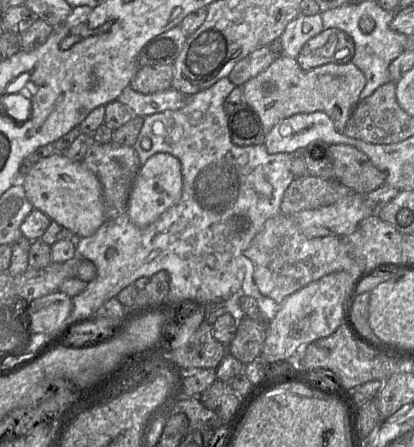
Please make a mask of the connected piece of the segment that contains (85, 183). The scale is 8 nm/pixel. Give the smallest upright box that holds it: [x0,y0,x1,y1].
[19,153,106,238]

